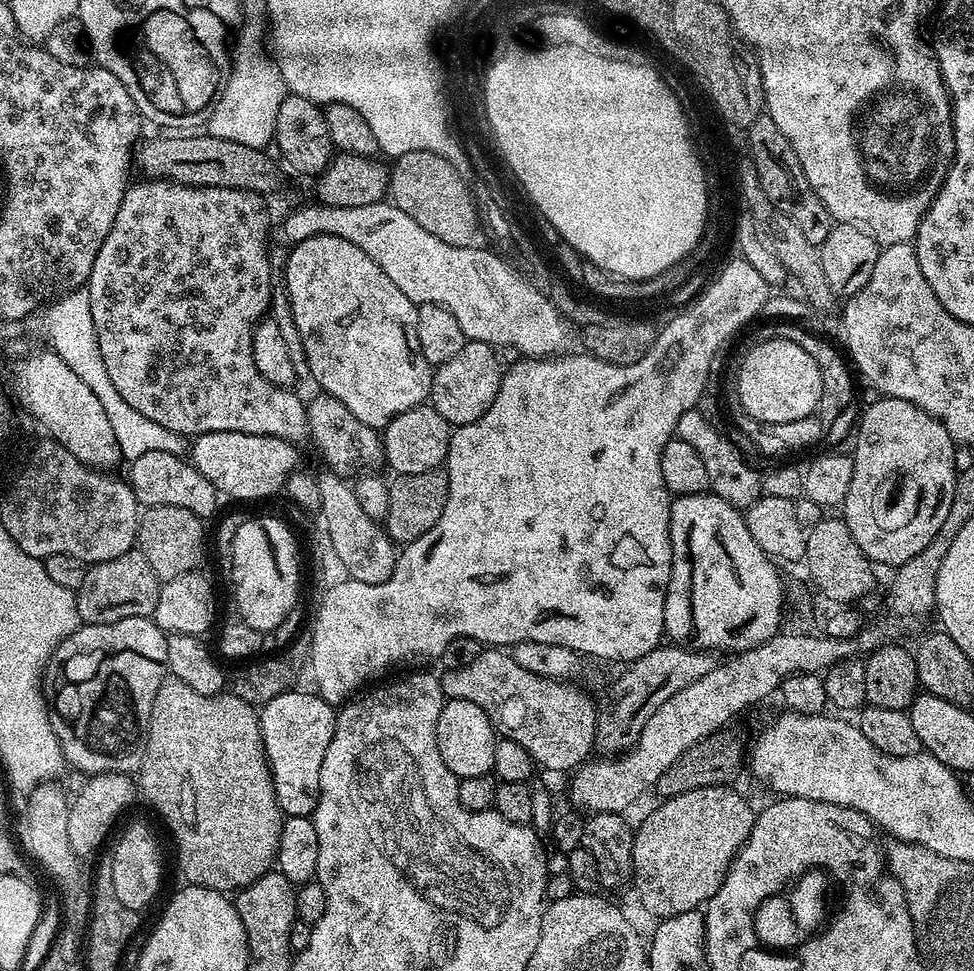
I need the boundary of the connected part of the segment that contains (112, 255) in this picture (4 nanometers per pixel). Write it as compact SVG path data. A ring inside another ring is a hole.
M141 179L141 184L133 183L128 191L124 193L122 198L122 206L118 206L118 214L114 218L114 226L110 226L110 234L106 234L106 242L102 242L102 250L98 250L98 258L94 258L94 270L90 274L87 282L87 290L90 294L90 315L94 317L94 330L98 334L98 350L102 350L102 362L106 362L106 374L110 374L110 382L114 382L114 390L118 390L118 394L122 394L122 398L126 398L126 402L130 402L130 406L134 406L134 410L138 410L138 414L146 414L146 418L158 422L158 426L166 426L166 430L174 430L178 435L185 438L195 438L202 434L210 434L211 432L241 432L242 434L258 434L259 436L273 436L274 438L282 438L286 442L300 446L305 439L309 439L308 431L308 405L300 396L288 386L272 384L262 374L258 374L258 366L254 366L254 354L252 353L252 339L254 338L254 330L261 320L269 315L269 304L272 296L271 286L271 264L269 258L270 242L268 242L268 208L264 205L265 197L257 192L251 192L246 189L230 189L219 188L218 185L210 185L208 187L196 187L194 185L178 184L168 179Z

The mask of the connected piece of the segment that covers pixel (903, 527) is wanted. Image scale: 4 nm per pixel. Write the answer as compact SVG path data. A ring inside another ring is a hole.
M885 396L859 413L855 440L856 448L850 453L854 462L854 478L850 478L850 491L842 505L842 518L854 542L858 542L858 550L862 550L873 565L889 564L889 569L895 570L910 562L914 554L922 554L942 527L954 498L958 448L952 443L950 434L946 434L940 420L914 406L914 402L893 396Z

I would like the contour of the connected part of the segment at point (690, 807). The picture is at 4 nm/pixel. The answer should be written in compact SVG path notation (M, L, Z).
M715 784L714 786L706 786L705 788L695 788L694 790L686 790L686 794L678 794L670 796L659 801L660 805L645 818L637 827L633 835L633 862L632 877L634 885L636 884L636 892L640 895L639 907L657 918L665 916L673 916L674 914L686 914L687 912L697 911L701 906L707 904L713 894L718 890L720 884L727 876L727 870L732 860L740 853L741 848L750 836L751 828L755 824L757 813L752 812L752 808L748 805L748 800L740 792L735 792L735 787L725 786L723 784Z

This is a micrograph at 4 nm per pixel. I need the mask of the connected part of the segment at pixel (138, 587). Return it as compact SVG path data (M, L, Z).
M139 550L118 554L118 558L110 558L110 562L88 568L86 578L82 578L82 586L75 590L78 614L84 624L109 624L122 622L122 618L151 617L158 606L161 583Z

